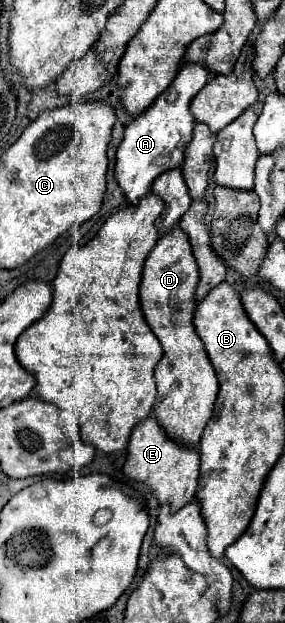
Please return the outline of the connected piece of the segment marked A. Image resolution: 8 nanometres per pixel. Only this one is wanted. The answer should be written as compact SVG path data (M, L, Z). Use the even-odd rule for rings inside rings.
M182 65L178 71L178 77L168 85L160 97L138 117L134 117L126 131L124 139L116 151L116 181L124 189L124 195L132 205L138 205L138 201L150 193L152 183L158 175L162 175L168 169L180 167L184 161L184 149L192 139L194 129L194 115L190 111L190 101L194 95L208 83L208 69L204 65Z

